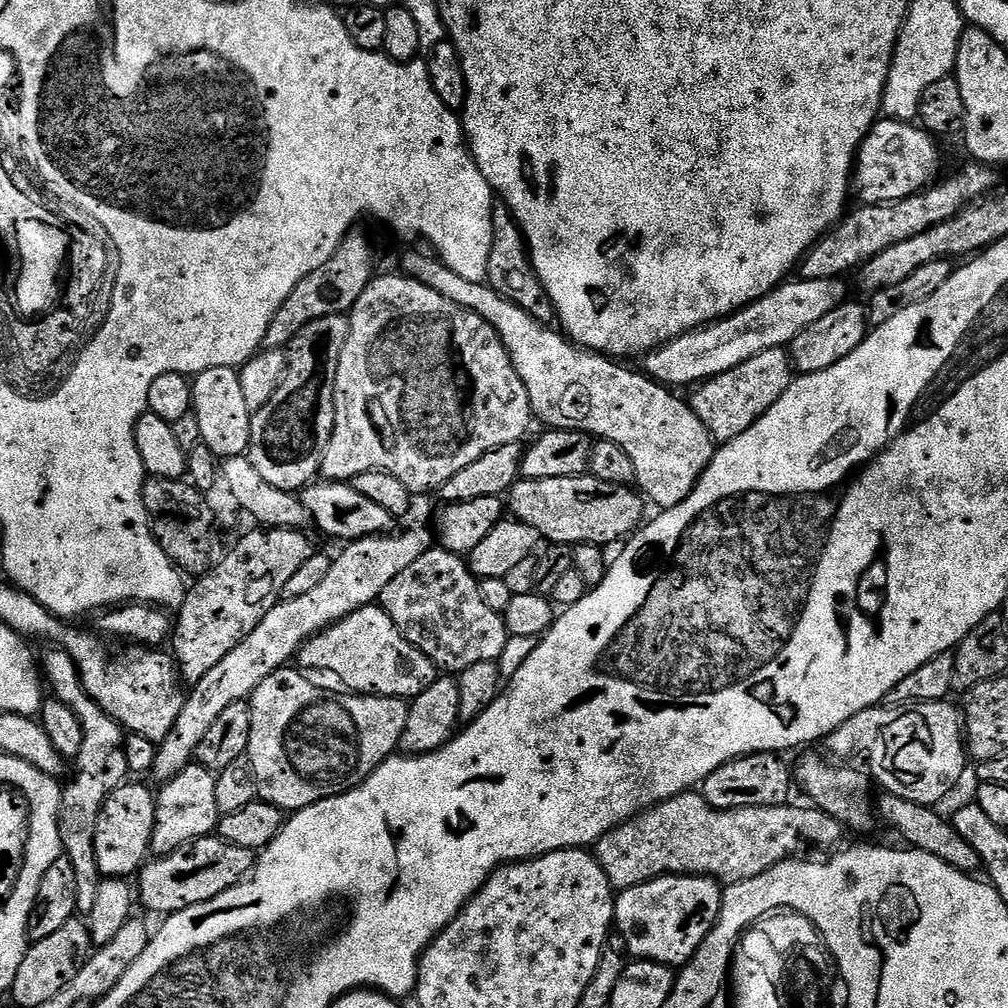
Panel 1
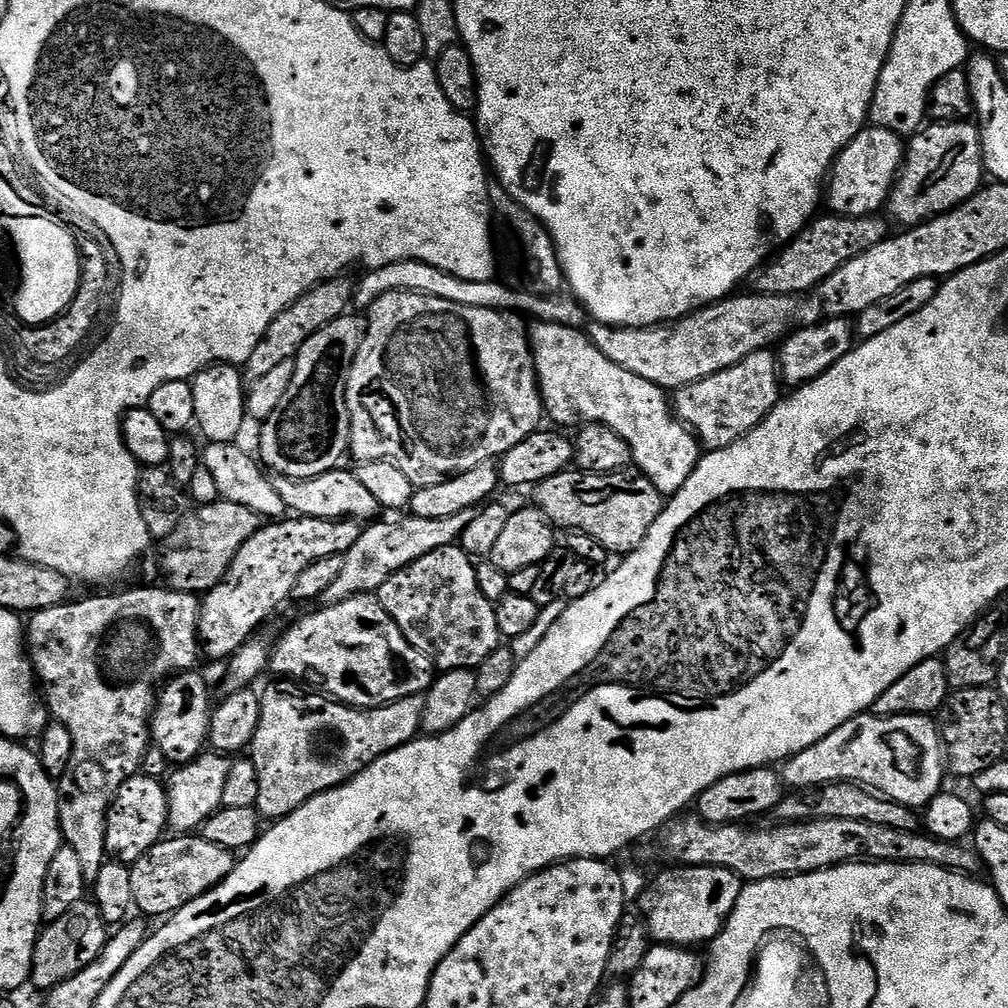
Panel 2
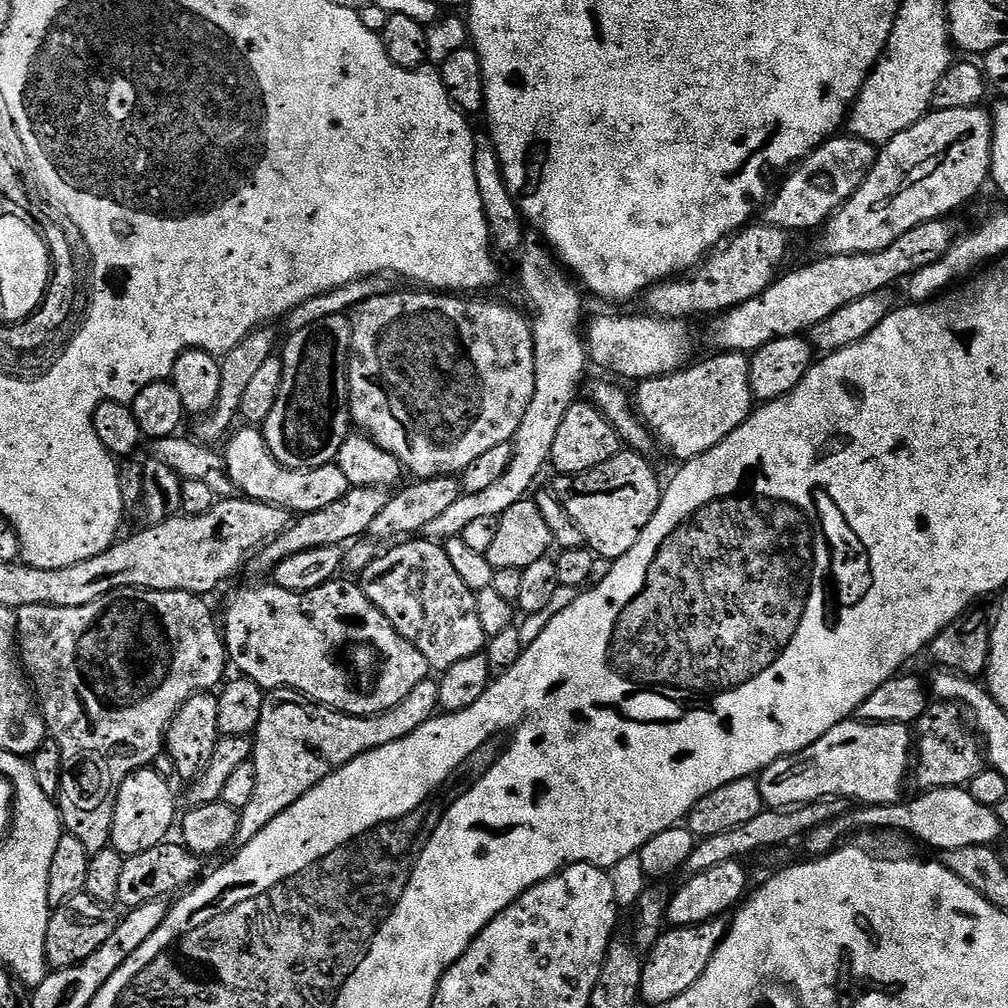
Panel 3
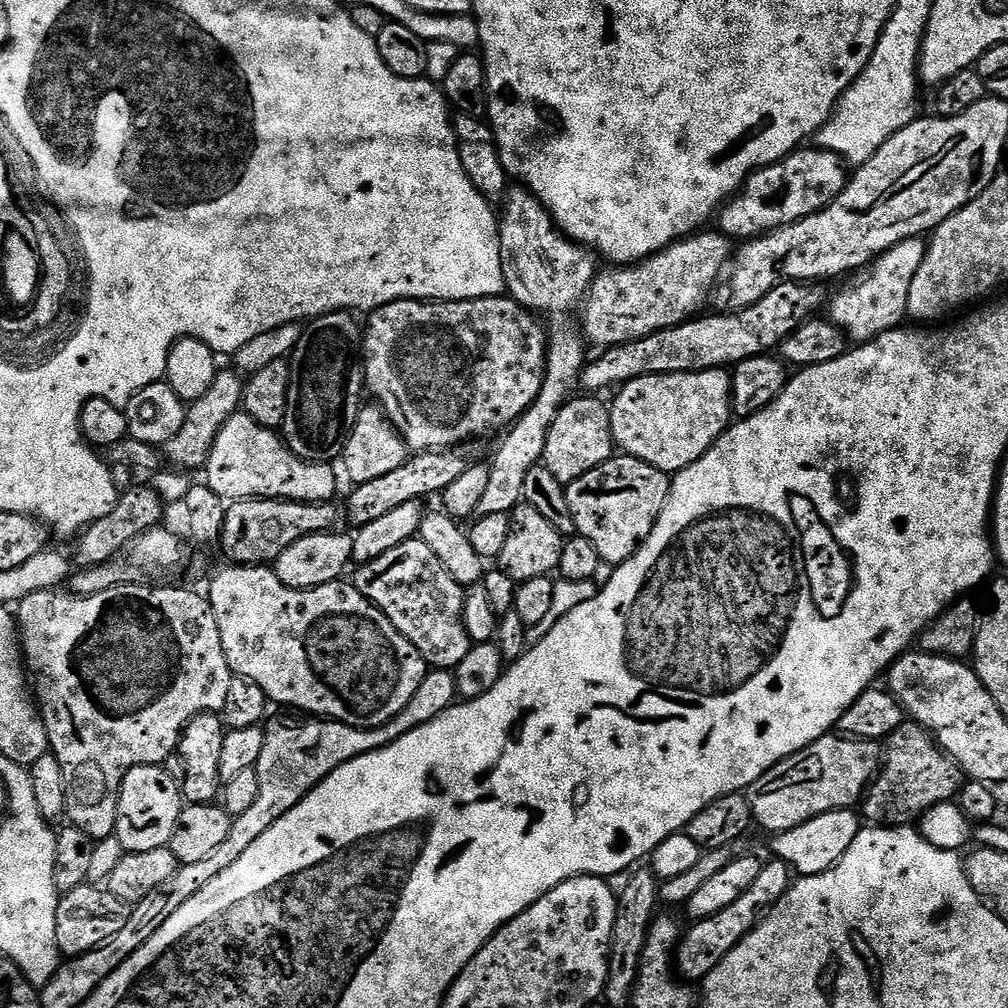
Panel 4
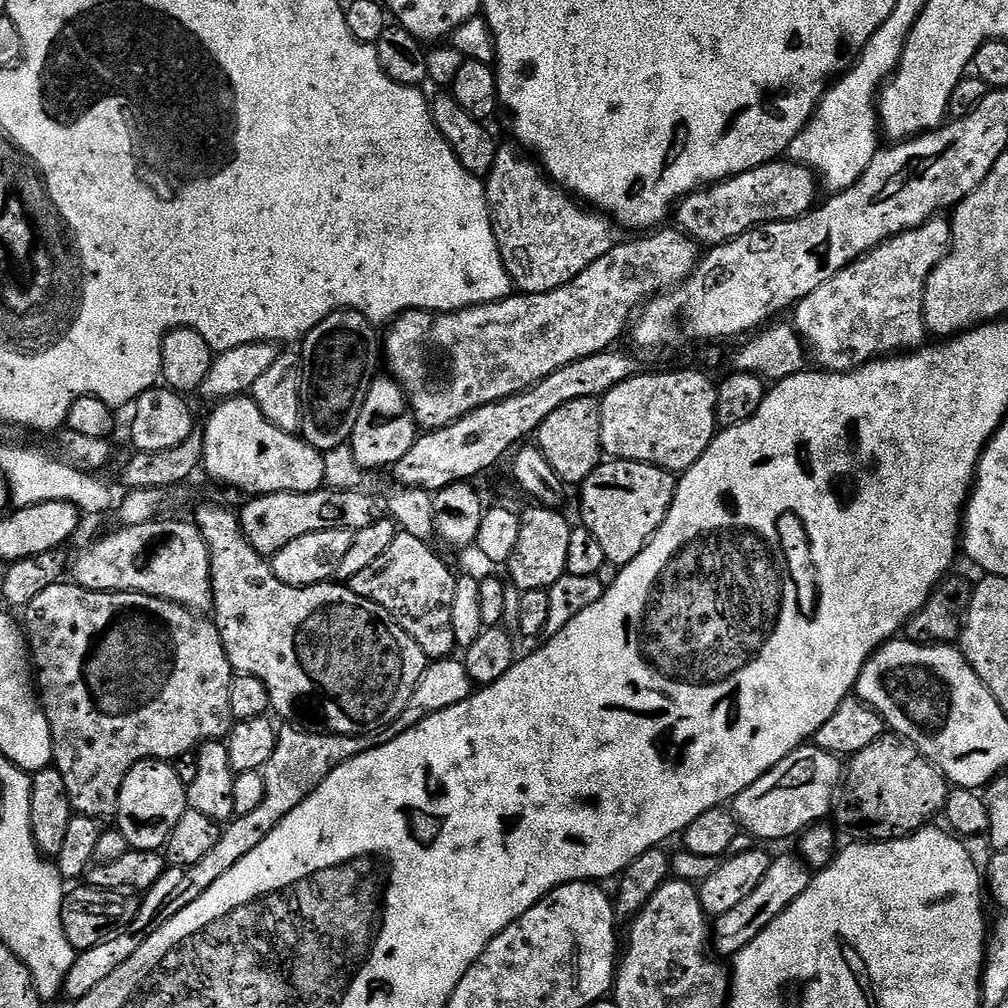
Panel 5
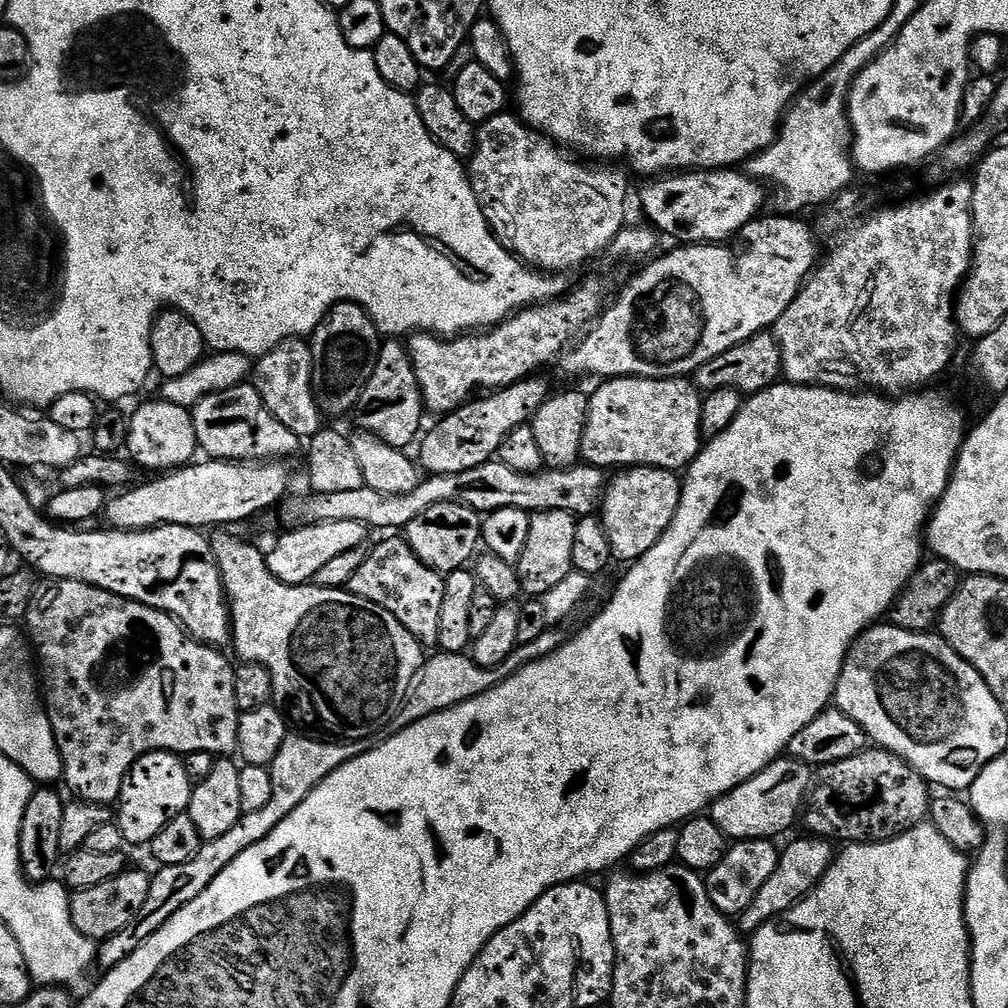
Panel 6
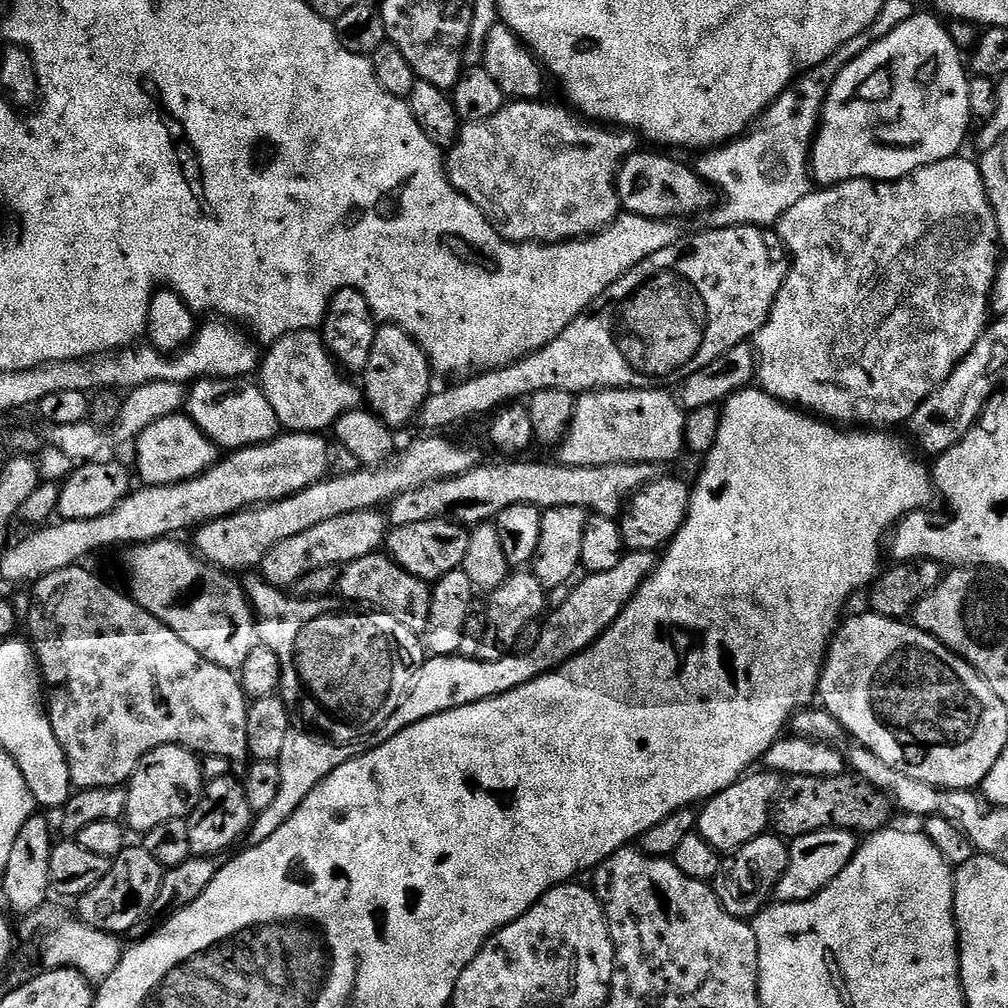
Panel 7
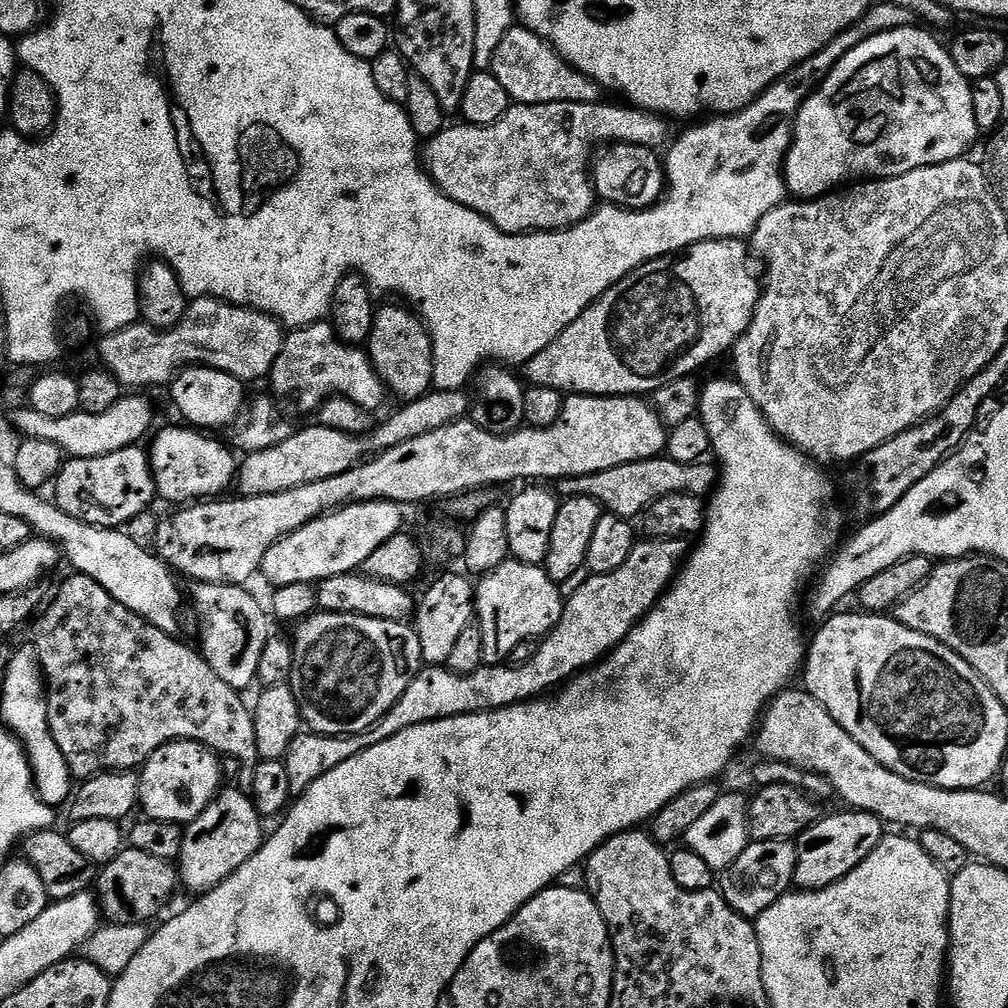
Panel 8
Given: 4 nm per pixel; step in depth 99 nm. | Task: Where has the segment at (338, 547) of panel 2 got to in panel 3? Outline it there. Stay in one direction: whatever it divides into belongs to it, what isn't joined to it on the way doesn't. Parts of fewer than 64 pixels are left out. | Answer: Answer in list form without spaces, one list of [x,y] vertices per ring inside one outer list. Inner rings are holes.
[[[349,487],[348,492],[338,498],[338,502],[330,502],[330,506],[322,506],[322,510],[303,513],[297,519],[300,520],[297,524],[295,521],[279,538],[259,549],[255,557],[257,566],[272,570],[286,558],[299,552],[315,548],[335,548],[359,541],[370,530],[370,522],[374,522],[374,518],[382,514],[382,506],[386,506],[388,497],[389,493],[382,488]]]

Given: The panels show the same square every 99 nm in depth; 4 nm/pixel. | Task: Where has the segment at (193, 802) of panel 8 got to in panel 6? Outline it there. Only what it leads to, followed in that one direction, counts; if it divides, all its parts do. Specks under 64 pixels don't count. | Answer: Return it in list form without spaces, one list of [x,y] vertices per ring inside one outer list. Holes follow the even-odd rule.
[[[151,752],[134,762],[122,782],[114,822],[122,830],[125,845],[151,845],[154,834],[174,818],[185,815],[192,797],[194,781],[186,774],[183,759],[174,752]]]

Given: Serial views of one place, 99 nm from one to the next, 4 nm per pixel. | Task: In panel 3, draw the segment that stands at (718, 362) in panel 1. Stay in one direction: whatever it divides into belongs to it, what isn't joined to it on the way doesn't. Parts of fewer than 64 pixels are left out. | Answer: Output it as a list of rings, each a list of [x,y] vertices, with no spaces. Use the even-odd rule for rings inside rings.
[[[600,316],[586,328],[585,343],[589,361],[620,378],[639,382],[672,373],[693,363],[692,332],[683,320],[666,320],[659,316]]]

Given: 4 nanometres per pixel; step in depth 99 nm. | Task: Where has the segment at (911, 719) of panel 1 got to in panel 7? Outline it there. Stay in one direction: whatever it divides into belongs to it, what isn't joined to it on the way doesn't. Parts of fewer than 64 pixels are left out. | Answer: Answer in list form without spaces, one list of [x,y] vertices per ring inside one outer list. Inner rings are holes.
[[[753,771],[736,780],[699,809],[695,831],[699,832],[702,838],[706,838],[706,842],[710,842],[710,846],[714,846],[716,852],[734,853],[746,842],[765,835],[769,831],[770,809],[780,795],[782,780],[775,772],[759,771]]]

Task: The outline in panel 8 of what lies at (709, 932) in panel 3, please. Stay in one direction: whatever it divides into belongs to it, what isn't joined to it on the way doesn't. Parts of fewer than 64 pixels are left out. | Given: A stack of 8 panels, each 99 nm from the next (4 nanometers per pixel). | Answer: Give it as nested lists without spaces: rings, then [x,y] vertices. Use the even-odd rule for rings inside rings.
[[[843,810],[833,816],[821,815],[815,824],[795,837],[796,865],[793,885],[806,892],[817,892],[850,874],[880,844],[886,835],[885,821],[859,810]]]

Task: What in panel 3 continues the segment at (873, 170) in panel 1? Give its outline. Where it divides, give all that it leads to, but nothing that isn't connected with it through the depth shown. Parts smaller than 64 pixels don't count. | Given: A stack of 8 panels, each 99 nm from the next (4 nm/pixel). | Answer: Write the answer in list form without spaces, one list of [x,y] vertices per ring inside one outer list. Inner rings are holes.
[[[837,134],[824,144],[819,144],[808,157],[800,161],[785,175],[789,176],[781,182],[780,189],[777,192],[775,189],[771,193],[770,199],[762,212],[763,223],[771,224],[774,228],[783,228],[789,234],[808,232],[811,228],[816,228],[815,230],[823,229],[833,212],[839,210],[855,194],[858,186],[862,186],[862,182],[874,166],[877,155],[877,145],[859,140],[851,134]]]

